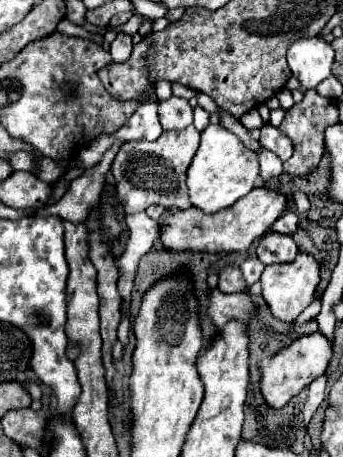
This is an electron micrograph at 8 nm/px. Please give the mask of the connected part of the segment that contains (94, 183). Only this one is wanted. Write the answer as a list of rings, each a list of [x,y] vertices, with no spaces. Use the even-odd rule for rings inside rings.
[[[121,142],[113,144],[97,166],[93,166],[91,170],[83,172],[77,180],[73,180],[69,184],[67,192],[63,194],[63,198],[53,206],[43,208],[43,212],[51,214],[51,216],[61,216],[61,218],[67,218],[73,222],[83,222],[89,216],[91,208],[95,208],[99,202],[101,188],[105,184],[105,174],[109,172],[119,146],[121,146]]]

